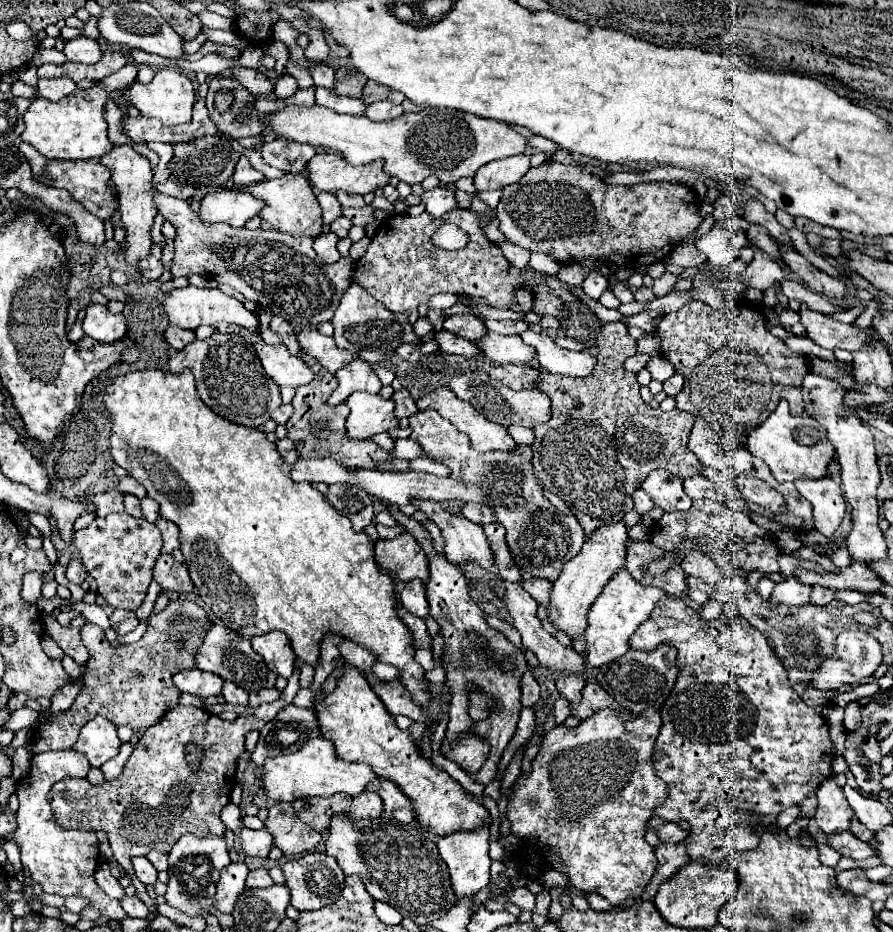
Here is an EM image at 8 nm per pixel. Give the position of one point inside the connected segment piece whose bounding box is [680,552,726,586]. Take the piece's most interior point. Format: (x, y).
(696, 564)

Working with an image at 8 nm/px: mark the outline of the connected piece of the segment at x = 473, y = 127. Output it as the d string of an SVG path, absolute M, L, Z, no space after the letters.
M318 104L312 108L286 106L284 110L270 114L270 126L286 140L338 152L352 166L384 160L384 172L406 184L422 182L428 176L436 176L442 186L456 184L460 178L472 178L480 166L492 160L522 154L526 150L526 138L504 122L430 106L414 114L404 112L400 118L384 122L372 122L364 116L336 114Z

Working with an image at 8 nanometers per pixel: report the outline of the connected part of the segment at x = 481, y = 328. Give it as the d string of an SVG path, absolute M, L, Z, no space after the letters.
M454 314L454 316L448 316L444 320L444 330L460 336L460 338L466 338L470 342L474 340L480 340L480 336L486 336L486 326L480 318L476 318L474 314Z

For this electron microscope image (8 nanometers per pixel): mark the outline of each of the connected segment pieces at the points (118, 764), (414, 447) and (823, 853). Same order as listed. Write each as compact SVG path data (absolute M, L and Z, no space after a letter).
M122 744L120 754L118 754L118 756L114 756L112 760L108 760L108 762L102 766L104 778L106 778L106 780L114 780L114 778L122 772L122 768L124 768L126 760L130 758L130 754L132 754L132 746L130 746L130 744Z
M406 438L406 440L396 440L396 446L394 446L394 450L390 452L390 456L392 456L392 458L412 460L412 458L422 458L422 456L426 456L426 452L422 452L422 448L420 448L414 440Z
M818 844L818 850L820 850L820 862L822 864L832 866L832 868L838 864L840 856L838 856L838 852L834 852L834 848L828 848L826 844Z

